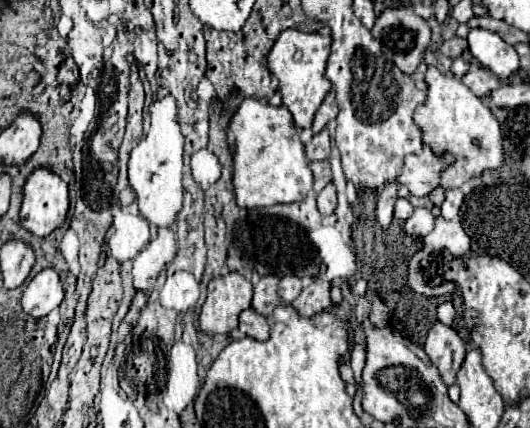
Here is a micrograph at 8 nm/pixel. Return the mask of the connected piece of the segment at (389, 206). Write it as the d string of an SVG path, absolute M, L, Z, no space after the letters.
M392 182L392 184L386 184L384 190L378 194L378 204L376 204L376 220L378 224L388 230L390 224L392 224L392 212L394 212L394 202L396 202L396 188L398 184Z

